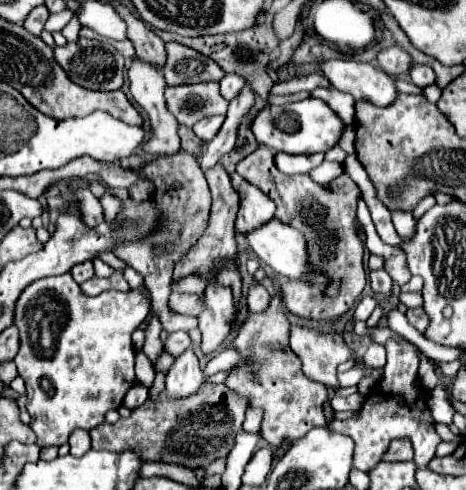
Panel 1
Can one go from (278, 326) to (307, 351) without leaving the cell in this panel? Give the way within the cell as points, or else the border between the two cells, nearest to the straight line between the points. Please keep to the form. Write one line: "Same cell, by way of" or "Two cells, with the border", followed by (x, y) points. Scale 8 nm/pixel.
Two cells, with the border (291, 325), (289, 345), (292, 352), (297, 354), (298, 358), (302, 361), (304, 374), (310, 380), (315, 380), (327, 387)

